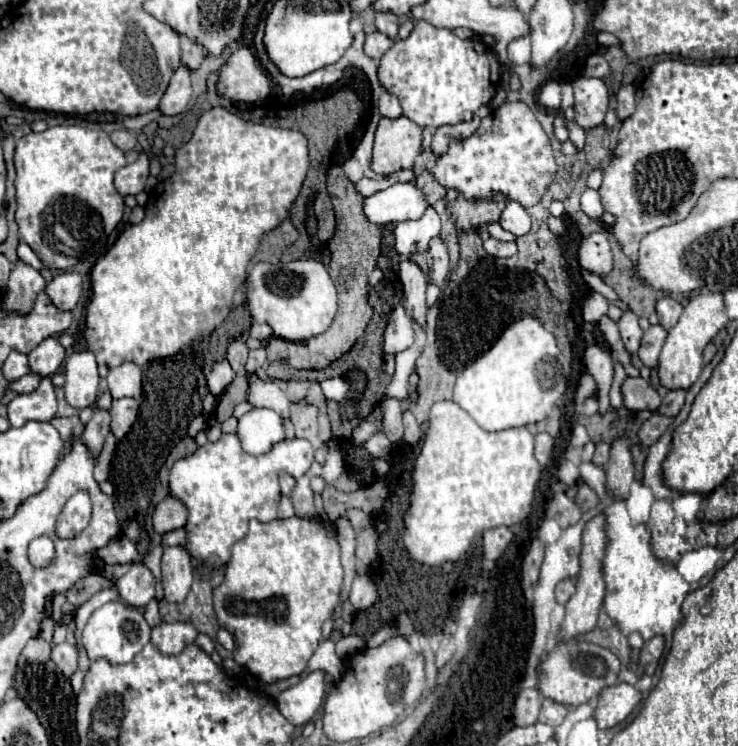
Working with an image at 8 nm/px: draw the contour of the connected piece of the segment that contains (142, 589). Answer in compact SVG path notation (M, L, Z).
M134 562L130 570L116 580L116 586L120 598L134 608L146 606L156 594L156 578L142 562Z

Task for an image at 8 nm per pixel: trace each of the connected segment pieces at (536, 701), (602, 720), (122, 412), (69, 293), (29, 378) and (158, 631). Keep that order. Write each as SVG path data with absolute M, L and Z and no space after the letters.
M536 688L520 690L514 700L514 708L512 708L514 724L516 726L536 724L538 712L540 712L540 692Z
M620 682L616 686L608 686L600 692L594 718L598 722L600 730L608 730L618 726L626 720L626 716L640 704L642 696L640 692L626 682Z
M120 398L112 402L110 408L110 430L116 436L118 441L126 437L126 432L132 428L132 424L136 422L138 416L138 402L134 398Z
M76 272L56 274L50 282L46 282L44 292L58 310L72 310L82 294L82 276Z
M26 374L26 376L18 378L18 380L10 380L6 384L6 388L16 392L16 394L28 394L28 392L32 392L36 388L36 384L40 384L40 378L32 376L32 374Z
M160 622L158 626L152 628L152 644L156 650L160 650L166 656L176 656L180 654L186 646L194 644L198 632L194 626L184 624L184 622Z

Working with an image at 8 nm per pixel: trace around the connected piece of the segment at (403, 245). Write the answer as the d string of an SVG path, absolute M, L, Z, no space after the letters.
M428 206L422 218L398 222L394 226L394 238L396 238L394 248L400 256L412 256L416 252L426 252L436 232L440 232L440 218L436 210Z

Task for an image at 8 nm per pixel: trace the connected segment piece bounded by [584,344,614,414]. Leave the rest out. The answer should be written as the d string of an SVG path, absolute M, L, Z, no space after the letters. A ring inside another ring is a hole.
M588 344L584 350L584 362L586 362L586 370L594 376L596 384L598 384L598 402L600 402L600 414L604 414L608 410L608 390L614 378L614 364L612 364L612 356L608 350L604 350L598 344Z

